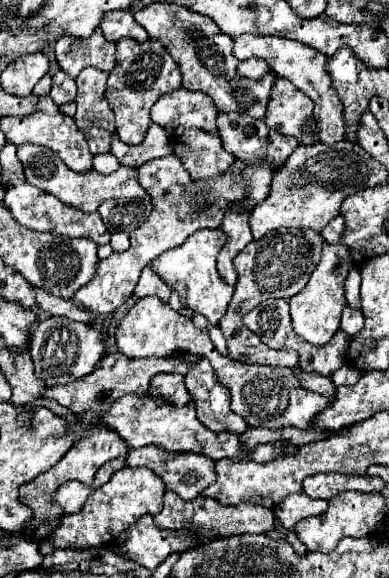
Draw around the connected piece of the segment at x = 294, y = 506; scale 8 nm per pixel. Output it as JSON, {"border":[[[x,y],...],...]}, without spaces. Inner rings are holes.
{"border":[[[292,493],[288,495],[288,499],[284,499],[276,509],[274,515],[282,521],[284,529],[294,529],[294,525],[304,519],[304,517],[312,517],[312,515],[322,515],[328,507],[328,501],[314,501],[308,499],[308,495],[304,493]]]}

